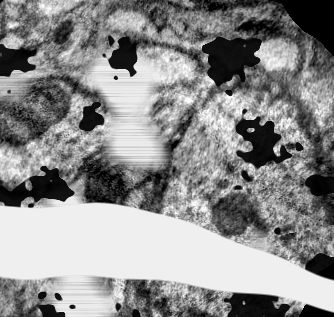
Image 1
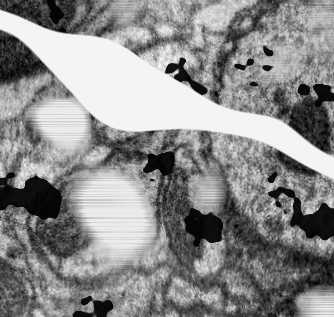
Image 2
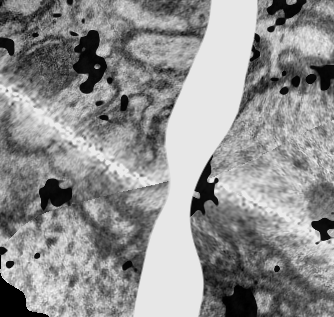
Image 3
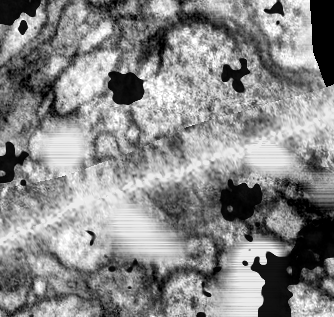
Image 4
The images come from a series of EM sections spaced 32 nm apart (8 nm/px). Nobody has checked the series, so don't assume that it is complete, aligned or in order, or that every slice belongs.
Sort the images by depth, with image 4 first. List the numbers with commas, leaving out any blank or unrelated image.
4, 3, 1, 2

